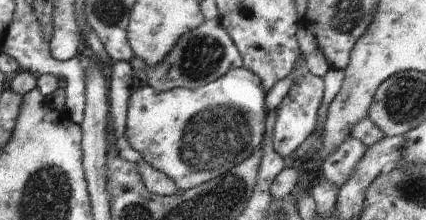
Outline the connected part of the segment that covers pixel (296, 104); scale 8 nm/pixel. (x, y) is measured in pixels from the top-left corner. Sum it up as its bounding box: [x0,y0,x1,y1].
[272,72,324,158]

